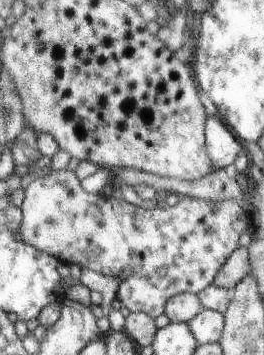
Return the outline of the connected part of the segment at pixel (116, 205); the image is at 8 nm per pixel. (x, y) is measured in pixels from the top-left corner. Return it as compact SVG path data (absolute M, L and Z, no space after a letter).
M53 170L47 177L35 177L25 189L20 209L23 219L16 233L20 241L38 251L117 279L127 269L133 269L131 276L119 282L117 298L130 312L145 313L153 320L164 313L168 300L175 295L197 295L212 286L216 275L237 251L239 237L247 227L247 215L239 200L212 203L183 196L173 207L163 203L153 208L137 207L124 199L87 193L76 175L67 170Z

